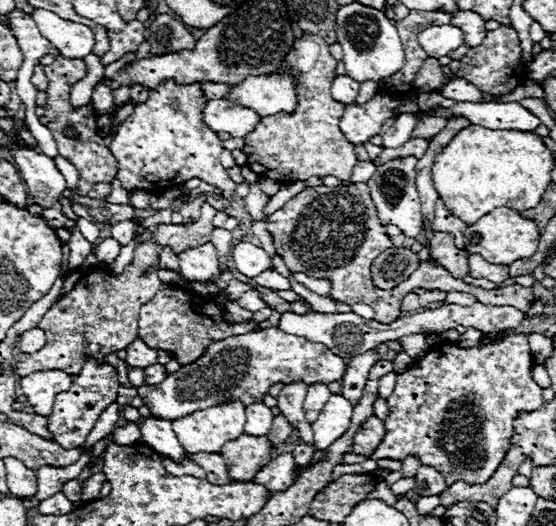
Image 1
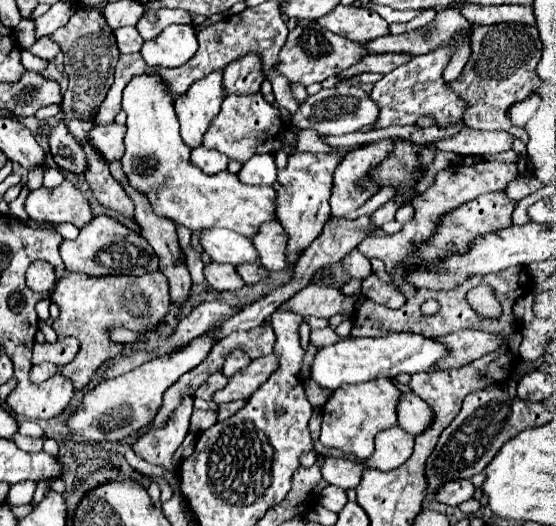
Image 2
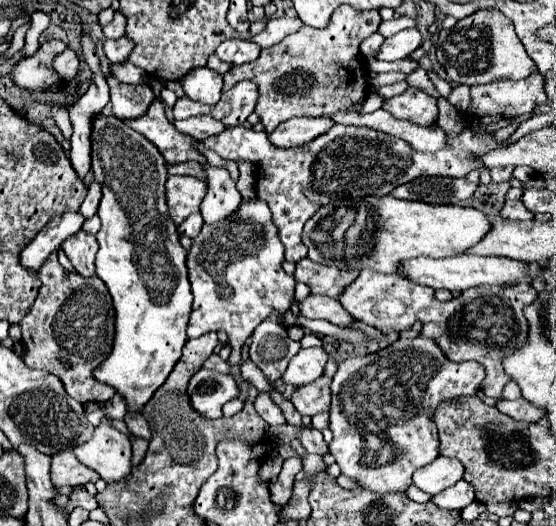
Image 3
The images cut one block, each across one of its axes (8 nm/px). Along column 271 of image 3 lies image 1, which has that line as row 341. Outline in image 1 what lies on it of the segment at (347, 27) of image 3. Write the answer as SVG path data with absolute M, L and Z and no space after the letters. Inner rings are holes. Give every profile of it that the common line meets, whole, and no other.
M138 242L134 260L120 276L112 276L104 266L88 270L80 284L44 314L38 328L46 332L46 346L34 354L18 352L14 358L16 374L20 378L40 370L64 370L66 374L78 374L86 356L98 354L98 360L104 360L110 352L126 348L138 334L140 308L160 290L162 280L156 276L156 268L160 268L156 244Z

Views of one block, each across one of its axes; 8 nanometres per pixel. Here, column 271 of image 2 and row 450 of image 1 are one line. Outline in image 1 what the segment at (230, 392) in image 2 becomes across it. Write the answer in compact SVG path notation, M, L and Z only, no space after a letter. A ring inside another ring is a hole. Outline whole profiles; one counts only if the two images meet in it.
M376 416L368 418L368 422L364 422L364 426L354 436L354 452L364 454L364 456L372 456L374 450L384 440L384 436L386 436L384 422L378 420Z

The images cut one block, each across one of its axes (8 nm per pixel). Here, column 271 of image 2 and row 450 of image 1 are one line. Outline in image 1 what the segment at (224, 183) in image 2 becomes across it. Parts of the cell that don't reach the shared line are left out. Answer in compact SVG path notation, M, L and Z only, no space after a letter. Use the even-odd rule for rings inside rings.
M228 402L228 404L220 404L220 406L212 406L206 410L198 410L192 412L188 416L176 418L172 420L172 430L176 430L176 436L180 438L180 444L184 446L186 452L196 454L196 452L214 452L220 454L222 446L230 440L236 440L242 432L244 432L244 424L240 428L240 416L244 422L244 406L240 406L240 402Z

